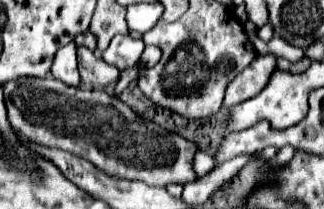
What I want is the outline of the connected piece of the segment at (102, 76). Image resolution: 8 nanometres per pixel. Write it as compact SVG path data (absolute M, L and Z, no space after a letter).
M78 47L78 69L82 71L84 89L98 89L114 83L118 79L116 67L108 65L106 61L98 61L88 47Z

